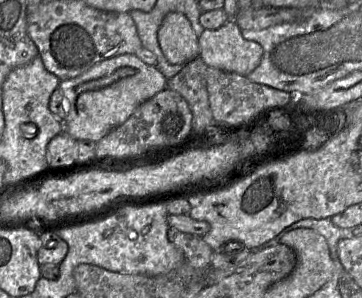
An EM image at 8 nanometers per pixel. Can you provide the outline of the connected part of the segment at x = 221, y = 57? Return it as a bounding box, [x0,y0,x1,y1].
[198,20,262,76]

